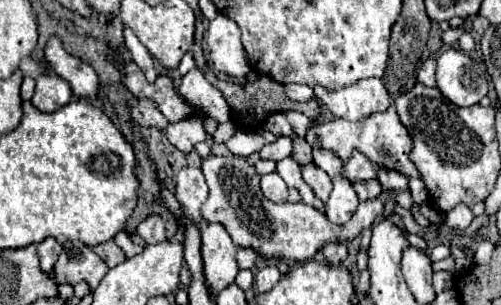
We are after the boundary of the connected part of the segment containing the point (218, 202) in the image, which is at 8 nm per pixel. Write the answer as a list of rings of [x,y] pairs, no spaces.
[[[211,155],[203,159],[201,169],[209,185],[209,199],[201,205],[201,217],[211,223],[221,223],[237,247],[249,247],[265,259],[283,257],[291,261],[307,261],[313,259],[315,253],[329,243],[347,243],[355,239],[363,229],[373,225],[375,217],[383,213],[383,205],[391,197],[391,191],[383,189],[377,199],[359,203],[359,209],[347,223],[335,225],[323,213],[319,213],[311,205],[305,205],[303,201],[291,205],[277,205],[269,201],[259,189],[259,177],[255,173],[255,167],[251,167],[245,157]]]

